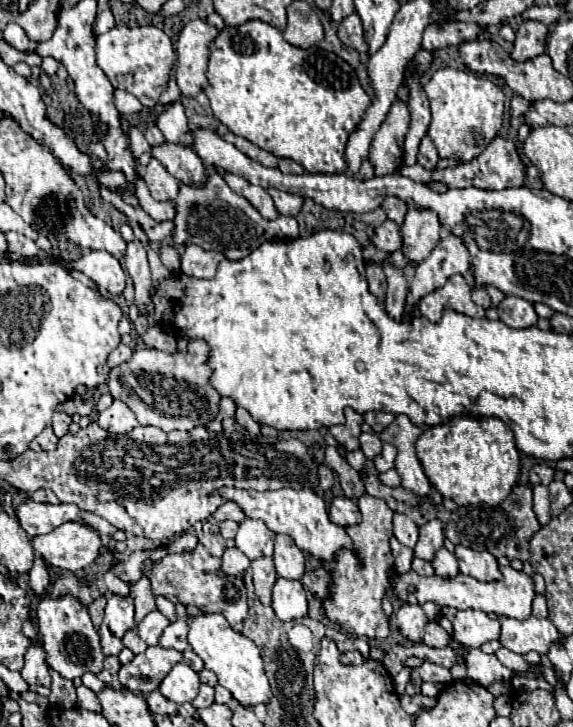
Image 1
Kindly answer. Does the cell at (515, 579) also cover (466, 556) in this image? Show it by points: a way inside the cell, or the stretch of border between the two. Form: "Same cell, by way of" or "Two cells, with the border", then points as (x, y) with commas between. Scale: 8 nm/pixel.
Two cells, with the border (460, 573), (463, 573), (467, 576), (472, 576), (473, 578), (480, 580), (481, 582), (492, 582), (503, 579), (501, 568)

